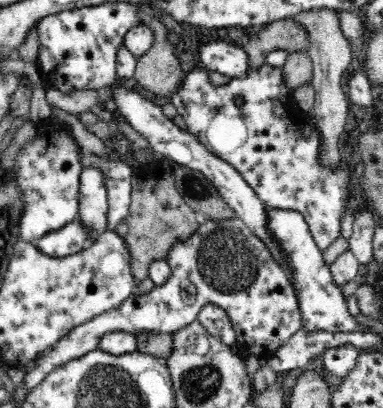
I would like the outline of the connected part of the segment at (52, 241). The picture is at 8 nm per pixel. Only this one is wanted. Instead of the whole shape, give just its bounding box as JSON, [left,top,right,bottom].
[33,220,96,258]

